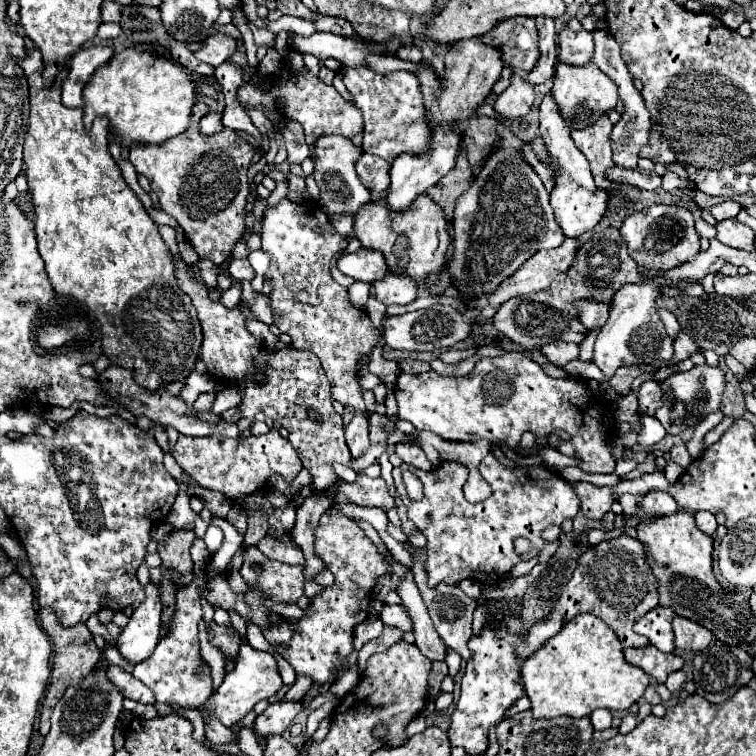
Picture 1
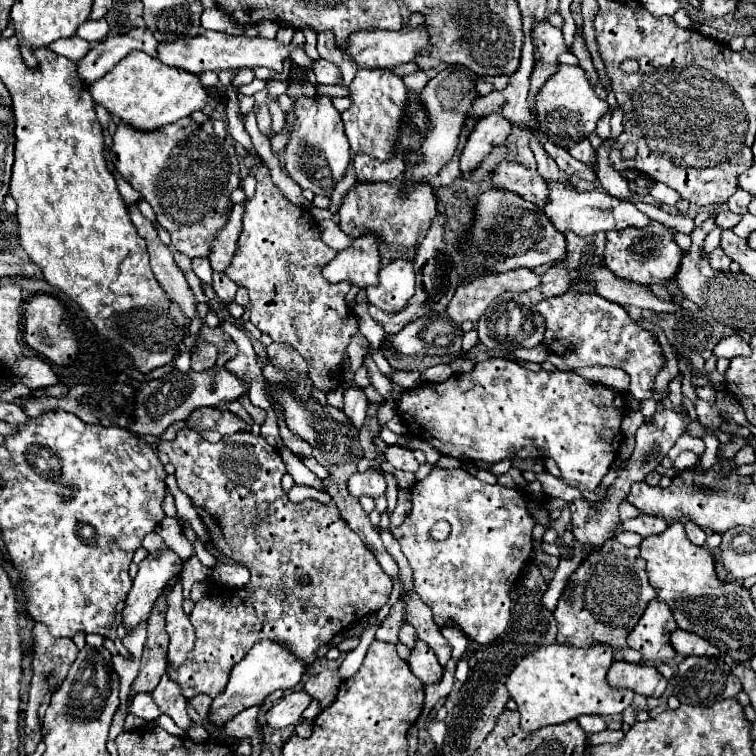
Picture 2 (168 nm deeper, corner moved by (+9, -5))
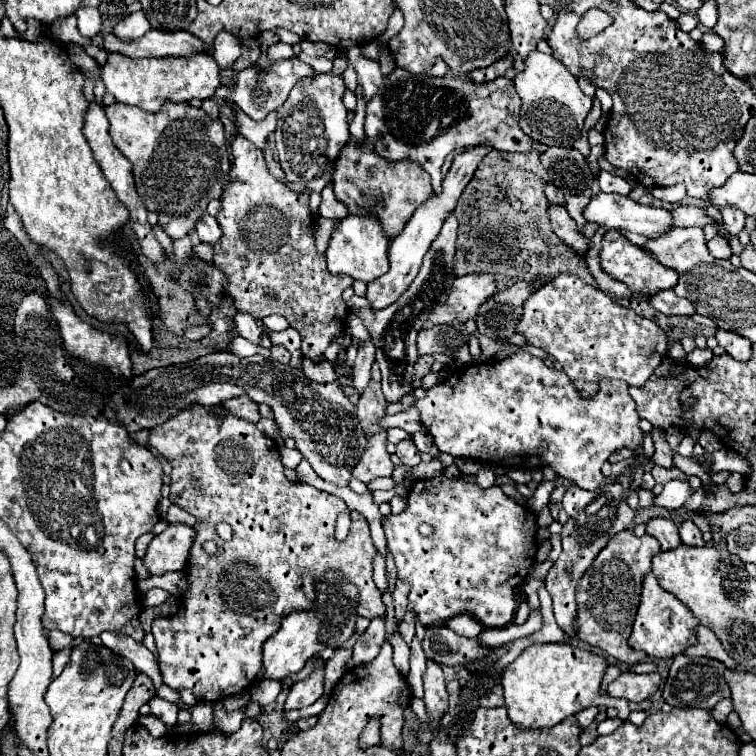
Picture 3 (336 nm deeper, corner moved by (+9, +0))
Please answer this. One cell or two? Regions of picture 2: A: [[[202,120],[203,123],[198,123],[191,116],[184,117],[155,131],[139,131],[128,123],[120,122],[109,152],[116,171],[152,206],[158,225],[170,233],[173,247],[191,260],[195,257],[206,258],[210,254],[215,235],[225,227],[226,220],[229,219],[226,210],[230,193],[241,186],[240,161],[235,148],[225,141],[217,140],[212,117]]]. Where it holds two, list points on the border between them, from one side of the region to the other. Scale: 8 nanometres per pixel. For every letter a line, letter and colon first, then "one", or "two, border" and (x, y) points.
A: one

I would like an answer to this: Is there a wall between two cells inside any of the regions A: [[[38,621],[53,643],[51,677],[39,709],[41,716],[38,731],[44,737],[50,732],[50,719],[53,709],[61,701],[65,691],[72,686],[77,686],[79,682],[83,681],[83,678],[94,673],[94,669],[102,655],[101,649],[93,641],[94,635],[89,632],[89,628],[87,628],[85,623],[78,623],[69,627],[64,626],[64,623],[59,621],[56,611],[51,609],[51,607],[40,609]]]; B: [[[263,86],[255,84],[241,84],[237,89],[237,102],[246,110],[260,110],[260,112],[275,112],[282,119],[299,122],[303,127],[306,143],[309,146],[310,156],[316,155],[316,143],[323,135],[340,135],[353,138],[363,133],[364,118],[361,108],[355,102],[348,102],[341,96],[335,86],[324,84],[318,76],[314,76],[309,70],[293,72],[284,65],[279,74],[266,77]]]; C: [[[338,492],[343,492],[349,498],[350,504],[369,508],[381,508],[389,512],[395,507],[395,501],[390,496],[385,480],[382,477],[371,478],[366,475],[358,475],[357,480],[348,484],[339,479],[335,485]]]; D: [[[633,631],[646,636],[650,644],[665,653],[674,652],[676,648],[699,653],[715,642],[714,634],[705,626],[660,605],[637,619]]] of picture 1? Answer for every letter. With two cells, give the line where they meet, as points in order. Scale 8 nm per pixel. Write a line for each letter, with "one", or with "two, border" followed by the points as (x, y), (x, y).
A: one
B: one
C: one
D: two, border (675, 614), (671, 620), (673, 645), (675, 648)

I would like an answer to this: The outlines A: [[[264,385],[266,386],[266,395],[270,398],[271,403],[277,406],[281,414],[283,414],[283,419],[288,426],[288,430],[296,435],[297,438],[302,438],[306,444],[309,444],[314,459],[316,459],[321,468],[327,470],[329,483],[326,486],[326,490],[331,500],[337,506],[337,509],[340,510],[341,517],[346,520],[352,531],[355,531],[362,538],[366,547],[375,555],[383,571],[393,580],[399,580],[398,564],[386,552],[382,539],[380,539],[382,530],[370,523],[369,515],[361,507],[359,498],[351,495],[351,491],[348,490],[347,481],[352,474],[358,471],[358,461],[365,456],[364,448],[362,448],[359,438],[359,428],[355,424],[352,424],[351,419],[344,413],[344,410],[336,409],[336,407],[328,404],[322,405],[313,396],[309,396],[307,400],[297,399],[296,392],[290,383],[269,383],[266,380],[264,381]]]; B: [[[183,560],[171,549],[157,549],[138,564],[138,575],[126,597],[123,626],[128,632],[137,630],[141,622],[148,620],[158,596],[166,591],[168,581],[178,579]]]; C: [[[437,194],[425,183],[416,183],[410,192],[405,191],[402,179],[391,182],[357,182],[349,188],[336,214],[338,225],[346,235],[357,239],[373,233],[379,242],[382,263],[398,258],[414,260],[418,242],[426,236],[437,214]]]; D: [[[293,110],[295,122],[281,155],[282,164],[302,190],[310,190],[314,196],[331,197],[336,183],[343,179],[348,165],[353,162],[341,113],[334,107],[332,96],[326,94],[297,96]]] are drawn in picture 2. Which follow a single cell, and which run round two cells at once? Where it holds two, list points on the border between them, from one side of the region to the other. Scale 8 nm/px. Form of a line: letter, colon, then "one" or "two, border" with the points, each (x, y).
A: one
B: one
C: one
D: one

